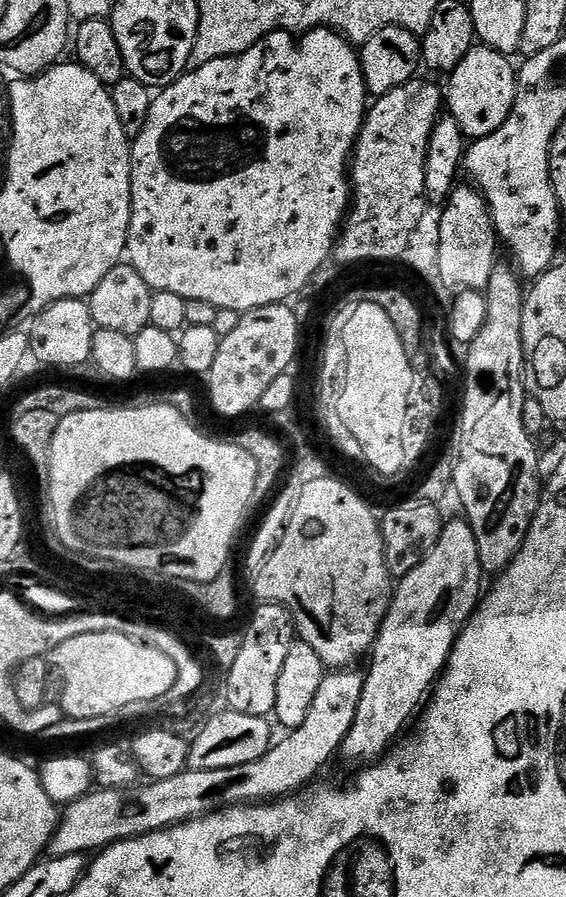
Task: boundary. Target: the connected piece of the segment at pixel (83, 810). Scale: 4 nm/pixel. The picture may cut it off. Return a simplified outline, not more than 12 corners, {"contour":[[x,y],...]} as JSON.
{"contour":[[329,671],[258,762],[100,786],[51,855],[92,854],[311,785],[354,726],[365,673]]}

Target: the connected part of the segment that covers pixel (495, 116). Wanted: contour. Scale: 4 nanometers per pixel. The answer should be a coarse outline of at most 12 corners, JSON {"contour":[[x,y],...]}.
{"contour":[[474,46],[447,77],[465,137],[494,134],[516,105],[518,72]]}

